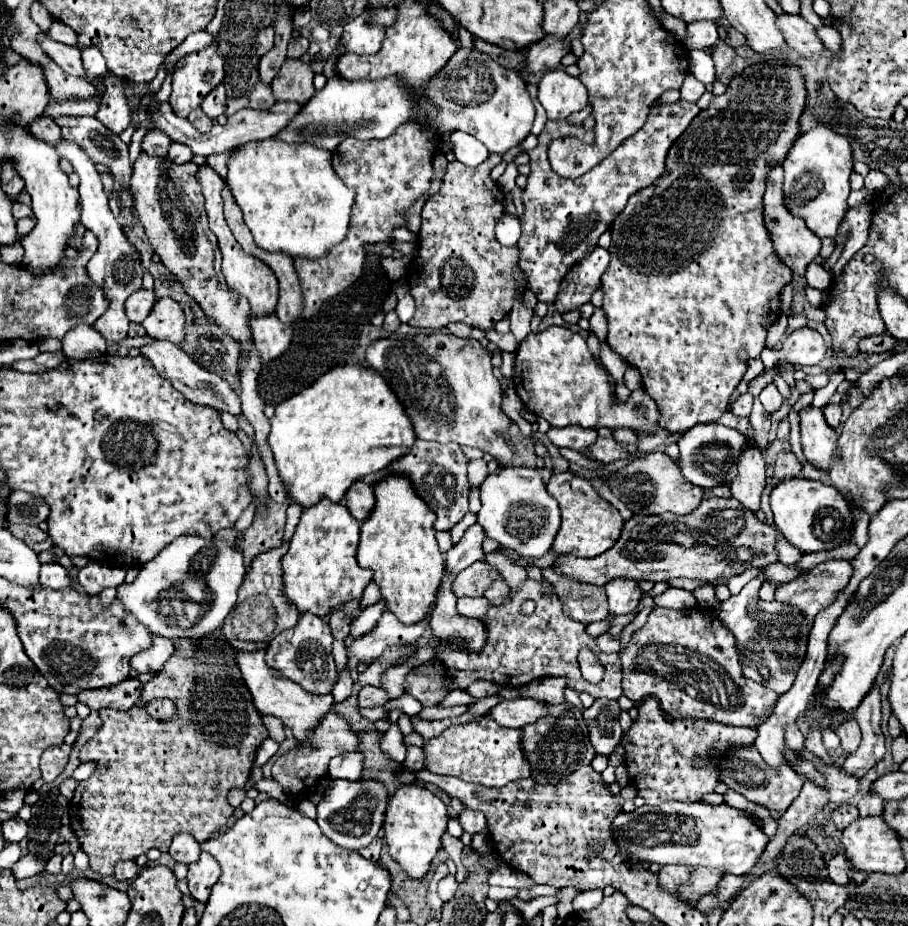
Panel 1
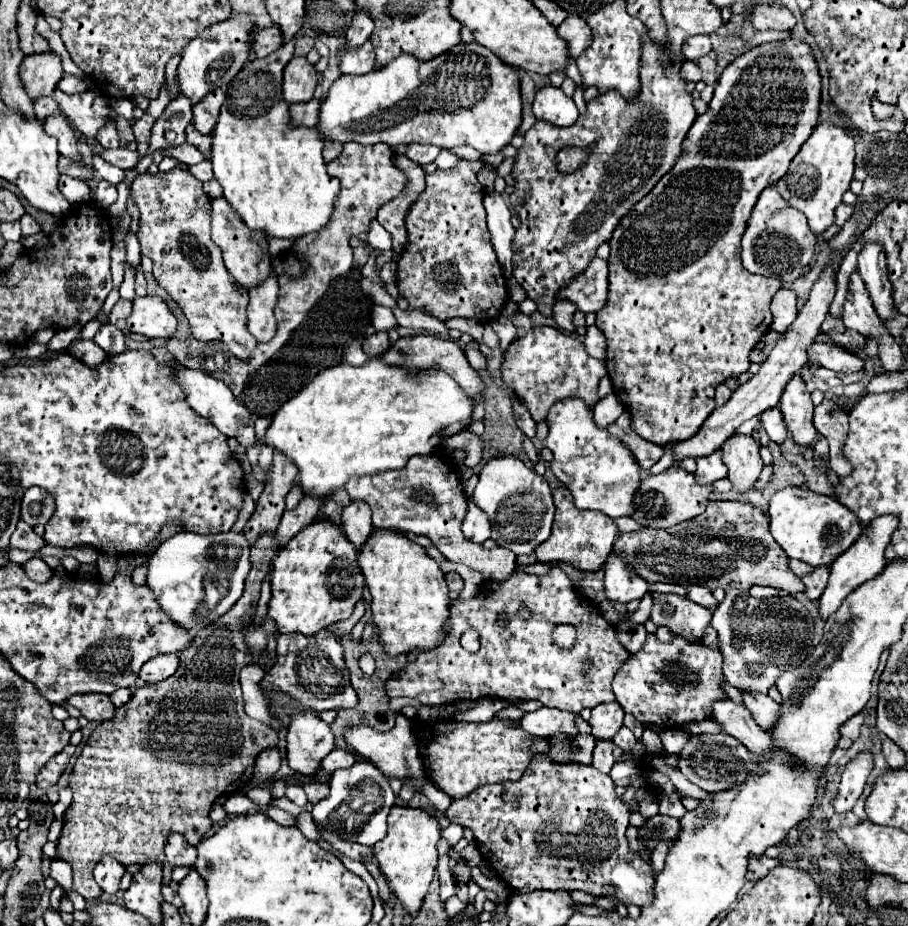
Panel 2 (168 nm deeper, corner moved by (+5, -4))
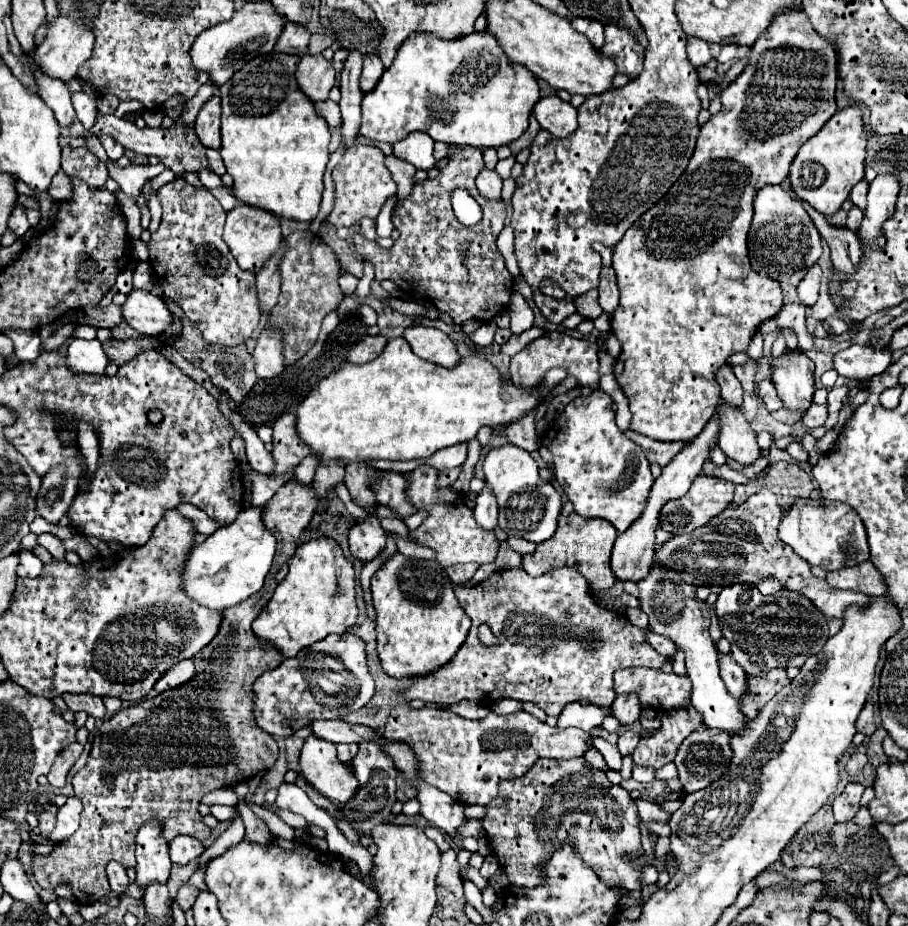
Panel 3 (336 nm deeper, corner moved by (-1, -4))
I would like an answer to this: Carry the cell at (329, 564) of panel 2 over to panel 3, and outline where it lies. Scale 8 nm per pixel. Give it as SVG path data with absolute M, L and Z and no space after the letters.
M318 538L298 546L288 566L288 576L278 584L266 608L252 622L254 636L276 648L282 658L292 658L330 634L342 636L358 618L354 594L356 574L352 564L342 556L342 548L332 538Z

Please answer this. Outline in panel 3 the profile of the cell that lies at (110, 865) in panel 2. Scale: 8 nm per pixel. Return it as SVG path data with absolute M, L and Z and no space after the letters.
M110 862L106 866L106 872L108 872L108 880L110 880L110 888L112 892L116 892L118 896L122 896L130 884L128 876L126 876L126 870L122 864L116 864L116 862Z

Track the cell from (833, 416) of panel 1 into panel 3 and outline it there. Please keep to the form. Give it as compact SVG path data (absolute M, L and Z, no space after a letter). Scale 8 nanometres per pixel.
M812 404L806 412L804 412L804 416L802 416L802 424L806 426L806 428L816 428L816 426L822 426L824 424L824 420L826 420L826 416L828 416L828 410L826 410L826 404Z

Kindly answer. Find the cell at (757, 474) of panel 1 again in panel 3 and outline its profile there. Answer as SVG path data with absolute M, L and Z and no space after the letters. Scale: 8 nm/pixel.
M720 400L716 408L716 416L720 420L718 430L718 446L728 458L734 458L742 466L752 464L760 456L760 448L756 444L756 434L750 428L738 406L732 406Z

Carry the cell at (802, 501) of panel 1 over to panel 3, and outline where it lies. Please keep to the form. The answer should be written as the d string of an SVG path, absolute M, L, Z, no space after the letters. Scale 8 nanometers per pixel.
M800 498L790 508L788 516L782 520L778 534L780 534L780 540L792 546L792 550L800 558L804 558L810 566L820 566L828 572L840 570L846 566L858 566L866 562L870 556L868 536L860 516L856 516L856 512L848 508L848 504L840 504L836 500L830 502L824 498L820 500Z

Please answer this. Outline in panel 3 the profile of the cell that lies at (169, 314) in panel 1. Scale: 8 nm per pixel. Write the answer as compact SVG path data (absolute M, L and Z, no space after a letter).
M132 290L122 304L122 316L144 336L158 336L172 324L172 314L166 302L148 290Z

